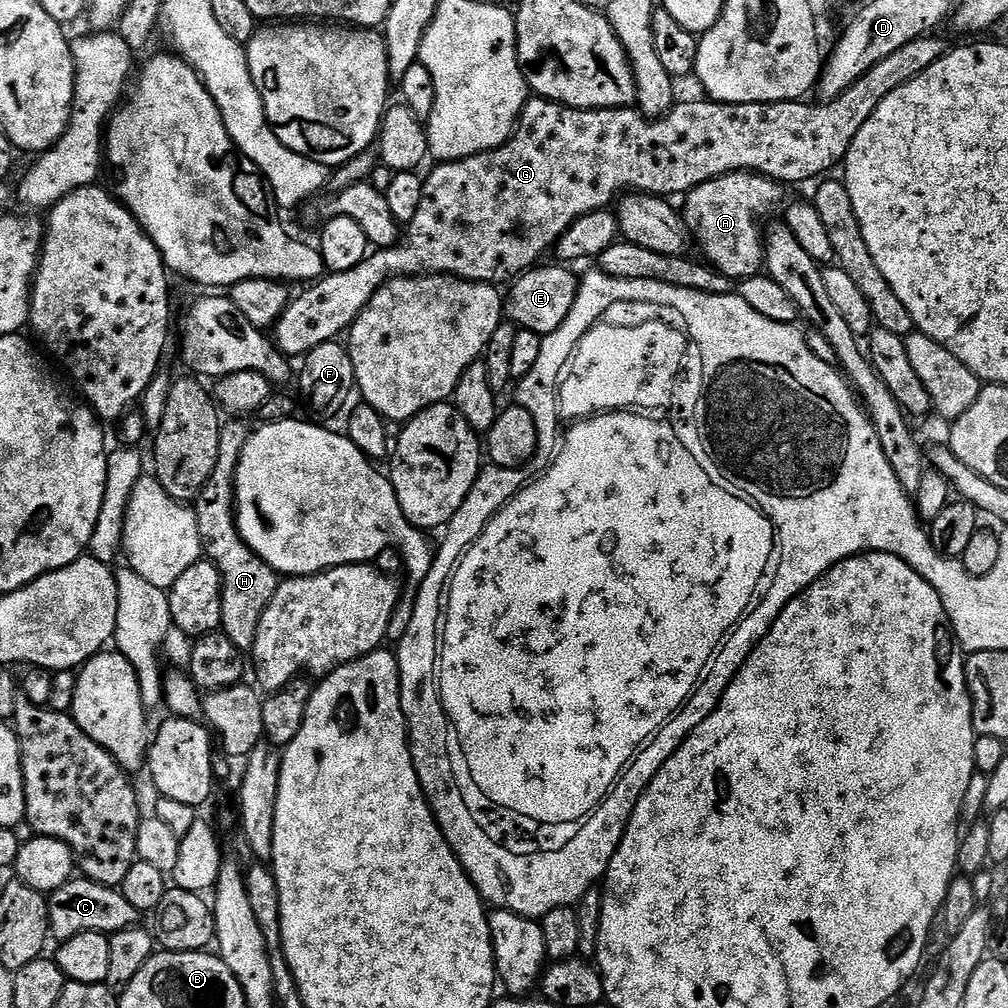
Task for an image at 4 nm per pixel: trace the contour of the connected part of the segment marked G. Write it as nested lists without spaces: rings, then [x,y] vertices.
[[[929,34],[920,36],[914,42],[906,42],[906,46],[902,46],[902,50],[894,50],[894,54],[890,54],[890,58],[882,58],[882,62],[878,62],[873,68],[866,70],[863,78],[851,84],[837,100],[815,102],[816,104],[808,104],[809,102],[798,100],[783,100],[777,104],[717,104],[711,99],[703,98],[704,100],[692,100],[689,104],[677,103],[672,111],[667,112],[665,116],[649,118],[641,115],[632,106],[626,108],[586,108],[581,110],[579,108],[568,108],[564,104],[556,104],[552,100],[545,100],[543,98],[529,99],[528,103],[524,105],[524,109],[520,112],[519,120],[516,121],[515,132],[513,132],[511,138],[501,148],[495,148],[492,152],[483,152],[465,160],[445,160],[435,165],[436,169],[429,176],[426,176],[424,180],[424,193],[422,194],[422,202],[418,206],[418,214],[414,214],[412,221],[403,229],[400,239],[391,248],[381,248],[373,251],[364,257],[361,264],[354,266],[354,270],[333,272],[315,281],[311,286],[305,287],[308,289],[297,300],[295,297],[289,303],[288,309],[276,321],[274,325],[274,333],[276,332],[276,336],[274,335],[275,346],[288,358],[295,358],[294,356],[304,358],[315,347],[322,346],[323,343],[328,341],[335,341],[340,336],[338,335],[339,332],[344,334],[351,329],[352,323],[356,321],[361,310],[368,305],[372,295],[381,286],[387,284],[389,280],[395,280],[398,276],[434,276],[439,274],[441,276],[454,276],[457,280],[471,280],[482,284],[501,282],[500,280],[506,279],[507,276],[516,278],[533,266],[539,265],[545,259],[543,258],[544,251],[547,248],[549,251],[556,241],[559,240],[560,235],[578,218],[582,218],[591,212],[607,209],[621,193],[647,194],[661,198],[673,198],[672,196],[676,195],[679,197],[681,194],[691,192],[693,188],[697,188],[702,182],[724,176],[727,172],[759,172],[761,176],[768,176],[784,186],[789,186],[788,184],[804,184],[807,180],[812,179],[812,181],[815,181],[817,178],[831,173],[828,171],[835,164],[837,167],[843,161],[844,156],[850,150],[850,146],[858,134],[858,130],[862,130],[862,126],[866,126],[870,114],[874,114],[874,110],[882,102],[882,98],[886,98],[886,94],[898,90],[898,86],[910,82],[915,76],[922,74],[922,70],[934,66],[934,62],[938,62],[944,57],[946,45],[938,37],[939,35]]]

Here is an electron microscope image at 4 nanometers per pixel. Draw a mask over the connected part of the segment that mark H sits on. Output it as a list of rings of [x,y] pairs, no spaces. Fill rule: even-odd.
[[[243,419],[232,420],[233,424],[225,423],[220,430],[220,453],[217,465],[213,473],[206,481],[198,496],[194,500],[194,511],[198,522],[198,534],[200,535],[200,546],[203,555],[215,564],[221,574],[221,620],[220,628],[225,636],[234,642],[234,646],[241,650],[251,649],[254,638],[258,634],[258,622],[276,593],[278,583],[277,572],[248,548],[246,542],[240,537],[236,526],[236,513],[234,511],[234,489],[236,486],[236,467],[239,464],[239,456],[243,450],[244,443],[248,440],[249,426],[243,424]]]

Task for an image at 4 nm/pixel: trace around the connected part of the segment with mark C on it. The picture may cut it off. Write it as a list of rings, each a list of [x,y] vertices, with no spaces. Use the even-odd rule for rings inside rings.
[[[73,878],[66,886],[54,890],[48,896],[48,931],[51,939],[63,942],[74,938],[79,932],[103,932],[111,934],[127,928],[137,927],[141,923],[142,914],[126,902],[119,887],[107,888],[93,880]]]

